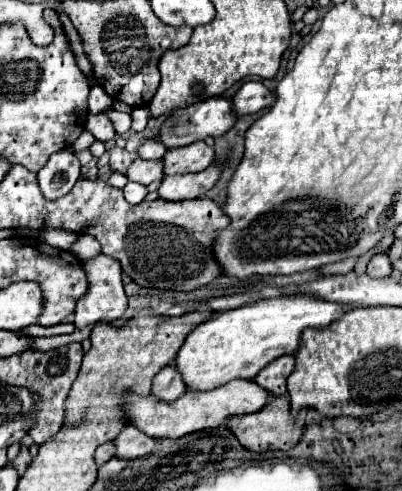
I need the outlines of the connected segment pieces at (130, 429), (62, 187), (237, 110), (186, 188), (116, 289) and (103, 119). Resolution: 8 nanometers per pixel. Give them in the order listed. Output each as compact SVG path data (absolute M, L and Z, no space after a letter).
M127 425L121 431L121 435L117 435L113 445L115 445L115 457L129 461L129 459L137 459L141 455L151 453L155 449L155 439L135 429L133 425Z
M63 149L51 155L47 165L37 173L43 197L53 201L67 195L79 179L79 169L81 163L71 149Z
M245 81L241 89L235 93L235 97L231 99L231 105L233 105L235 117L243 117L273 105L273 99L275 97L261 81Z
M213 163L203 173L189 173L189 175L173 175L163 177L163 183L159 187L159 197L169 201L187 201L203 197L219 179L219 165Z
M97 255L89 261L83 261L83 269L87 271L89 291L77 303L75 327L85 329L85 327L95 327L97 323L113 323L113 321L121 319L127 309L127 295L125 295L123 283L121 283L121 265L107 255Z
M101 113L101 115L95 115L95 117L89 117L87 119L87 125L85 125L93 135L95 139L99 141L109 141L113 139L117 133L115 133L115 127L113 127L113 121L109 117L109 113Z

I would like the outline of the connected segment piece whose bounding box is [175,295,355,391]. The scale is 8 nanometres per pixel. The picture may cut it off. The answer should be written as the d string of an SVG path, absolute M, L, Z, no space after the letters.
M283 295L223 311L187 335L181 351L177 353L175 367L193 391L209 391L233 379L253 381L267 363L283 355L297 353L303 329L323 329L353 307L355 305L325 301L315 295Z

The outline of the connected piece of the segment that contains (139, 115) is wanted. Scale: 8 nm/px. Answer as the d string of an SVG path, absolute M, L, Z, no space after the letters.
M143 105L143 107L135 107L133 113L131 113L131 117L133 117L133 125L131 125L131 129L133 129L133 131L143 131L143 129L147 127L149 109L147 109L145 105Z

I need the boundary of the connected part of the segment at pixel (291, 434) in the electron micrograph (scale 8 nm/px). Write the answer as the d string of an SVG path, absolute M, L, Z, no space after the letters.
M273 397L263 409L257 413L245 413L245 415L235 415L227 421L227 427L237 435L239 443L255 453L267 451L267 449L291 449L299 443L305 427L305 413L299 417L289 415L289 399L287 397Z

